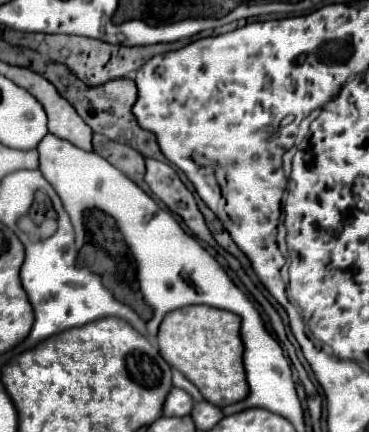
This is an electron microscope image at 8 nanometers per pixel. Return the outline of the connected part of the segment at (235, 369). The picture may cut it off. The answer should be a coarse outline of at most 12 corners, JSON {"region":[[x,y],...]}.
{"region":[[206,305],[160,323],[164,361],[216,407],[248,395],[240,317]]}

